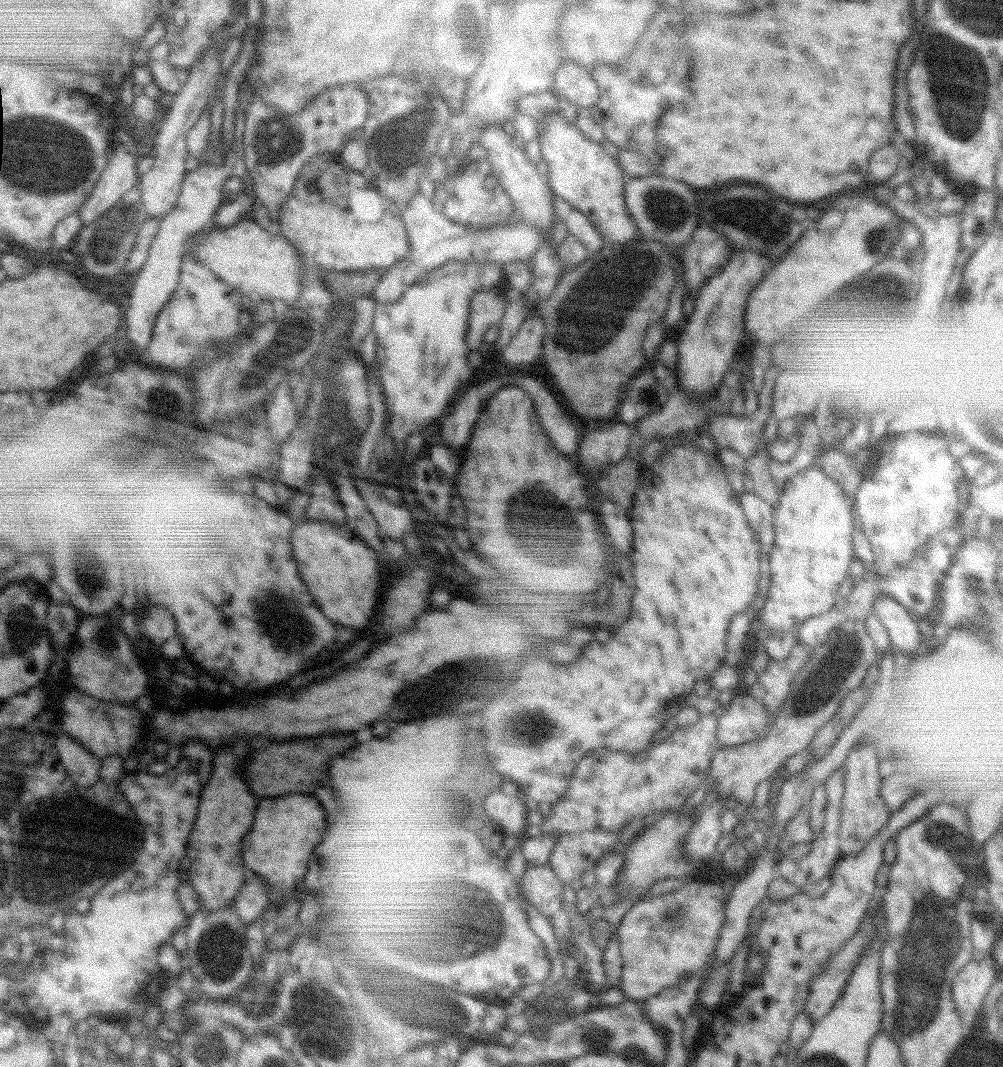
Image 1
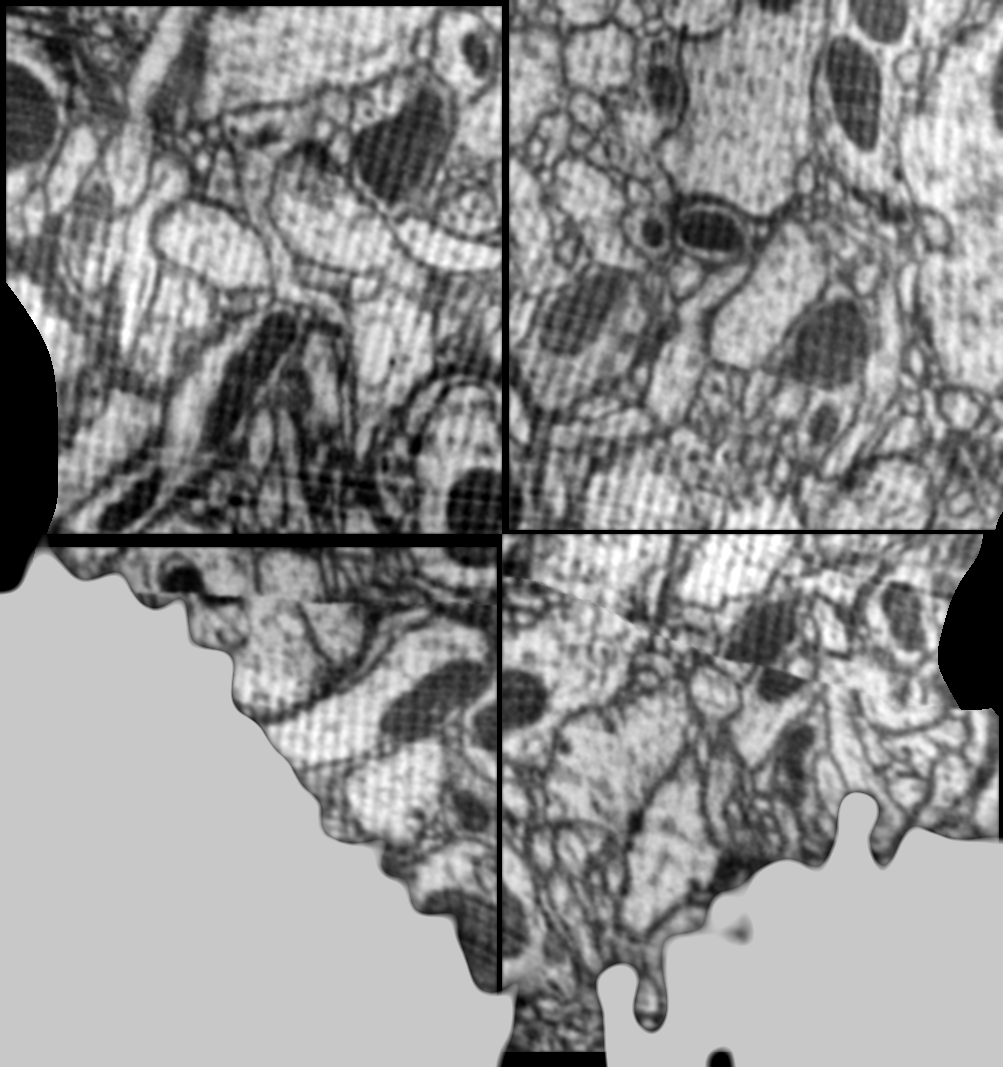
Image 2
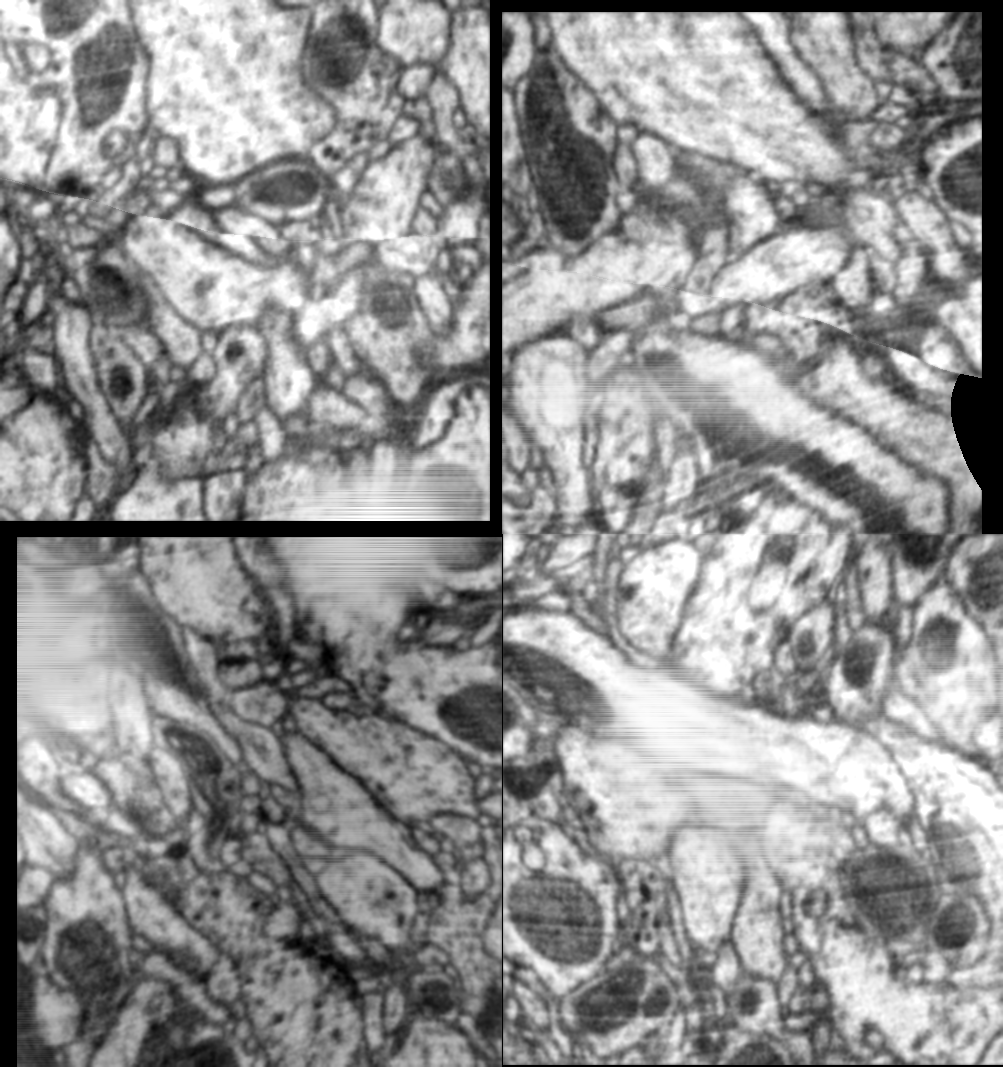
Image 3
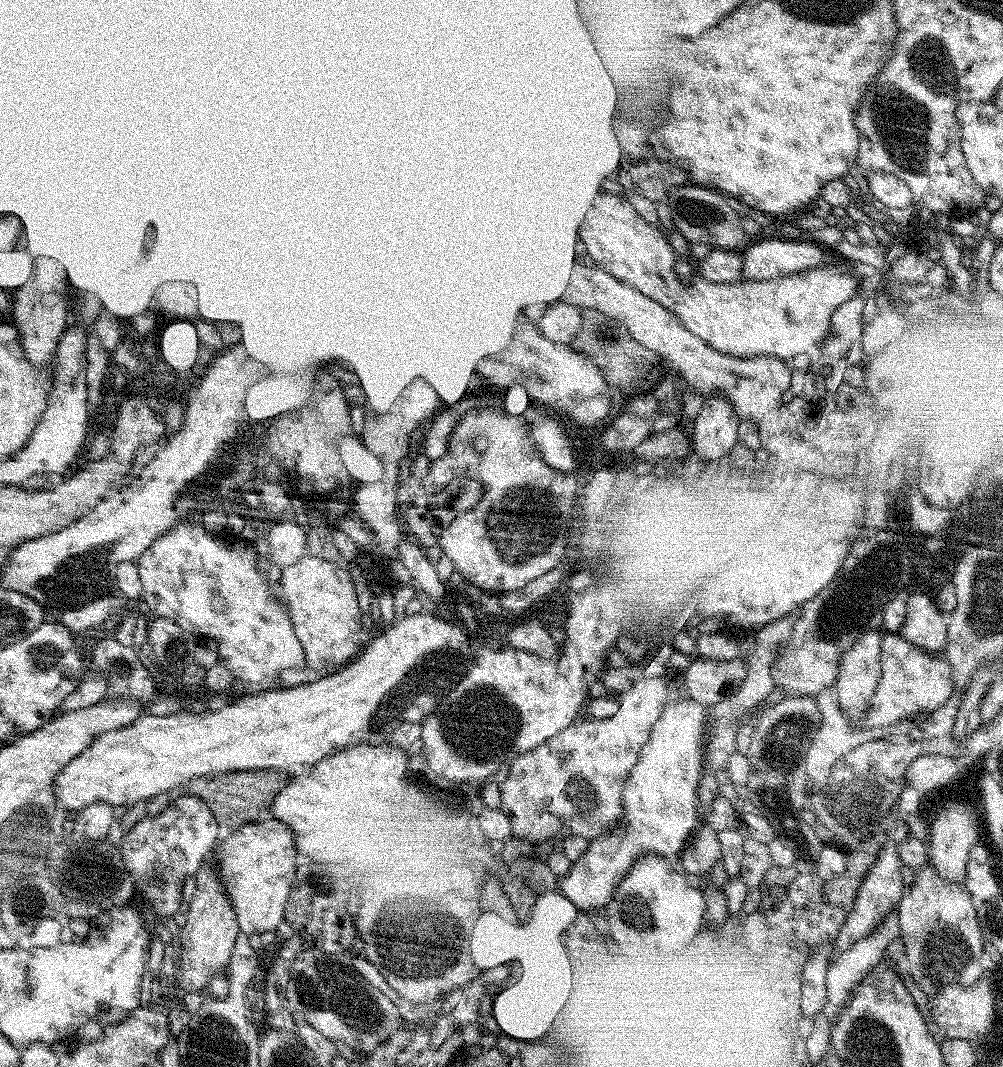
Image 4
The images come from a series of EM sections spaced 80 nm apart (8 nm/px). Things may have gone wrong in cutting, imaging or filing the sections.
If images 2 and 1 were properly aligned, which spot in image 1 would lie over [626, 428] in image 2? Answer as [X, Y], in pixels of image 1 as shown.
[664, 429]

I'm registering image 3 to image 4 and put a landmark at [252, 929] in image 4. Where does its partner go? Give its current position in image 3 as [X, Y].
[719, 946]

